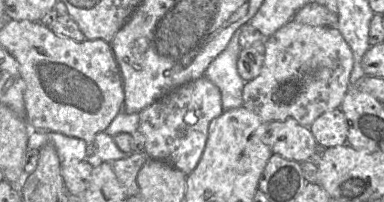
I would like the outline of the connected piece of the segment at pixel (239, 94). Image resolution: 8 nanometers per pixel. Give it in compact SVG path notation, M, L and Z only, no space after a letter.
M240 27L235 31L225 50L210 63L204 74L219 88L224 111L243 106L243 88L246 81L237 70L242 30Z

